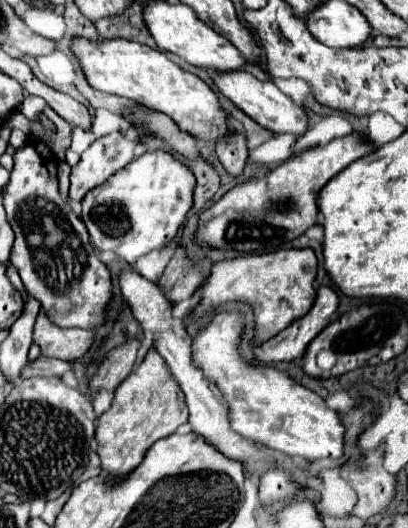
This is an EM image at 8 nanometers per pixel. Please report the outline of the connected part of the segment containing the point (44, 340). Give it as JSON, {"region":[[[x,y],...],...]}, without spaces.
{"region":[[[43,310],[37,314],[33,328],[33,344],[41,348],[43,356],[73,362],[83,358],[91,350],[93,342],[95,342],[93,330],[73,330],[73,328],[63,330],[55,326]]]}

